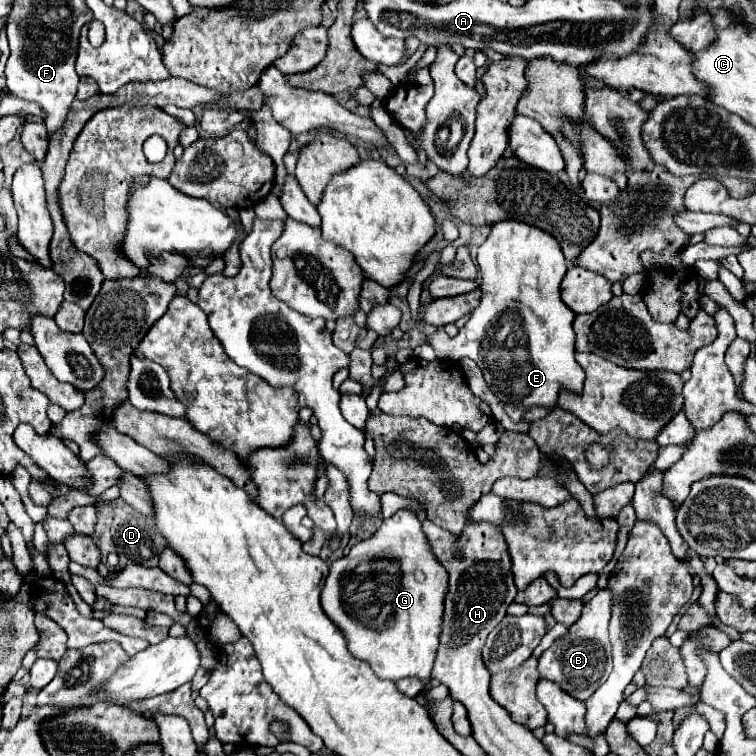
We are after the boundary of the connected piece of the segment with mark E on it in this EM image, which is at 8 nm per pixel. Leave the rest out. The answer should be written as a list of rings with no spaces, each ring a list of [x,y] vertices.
[[[501,221],[491,227],[491,235],[479,247],[477,263],[483,273],[479,285],[483,297],[479,307],[471,313],[469,321],[461,327],[457,337],[449,337],[445,331],[437,329],[433,335],[427,335],[425,341],[433,347],[437,359],[455,359],[469,357],[483,371],[485,383],[493,395],[503,403],[523,403],[525,407],[545,407],[555,409],[559,391],[569,391],[581,395],[585,371],[575,361],[575,331],[573,321],[575,313],[561,301],[561,281],[567,273],[567,261],[559,243],[545,231],[519,221]]]

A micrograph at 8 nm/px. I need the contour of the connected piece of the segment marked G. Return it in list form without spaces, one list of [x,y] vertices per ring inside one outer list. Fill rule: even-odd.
[[[401,509],[393,517],[383,519],[383,525],[369,539],[353,545],[349,555],[331,563],[321,589],[321,605],[327,617],[345,633],[349,651],[357,659],[367,661],[379,679],[419,677],[427,681],[423,693],[415,699],[431,715],[433,701],[425,699],[425,693],[431,689],[429,681],[439,647],[445,595],[447,569],[433,555],[415,513]],[[379,557],[387,561],[375,561]],[[383,563],[389,565],[387,573]],[[373,609],[377,611],[375,615],[371,615]]]

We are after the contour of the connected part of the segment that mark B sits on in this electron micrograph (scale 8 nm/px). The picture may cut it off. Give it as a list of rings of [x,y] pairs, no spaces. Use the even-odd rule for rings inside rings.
[[[601,589],[591,601],[585,603],[581,619],[569,629],[565,637],[555,641],[539,657],[539,677],[557,683],[565,693],[579,701],[587,701],[599,685],[607,679],[607,665],[611,663],[611,643],[609,643],[609,619],[611,619],[611,591]]]

